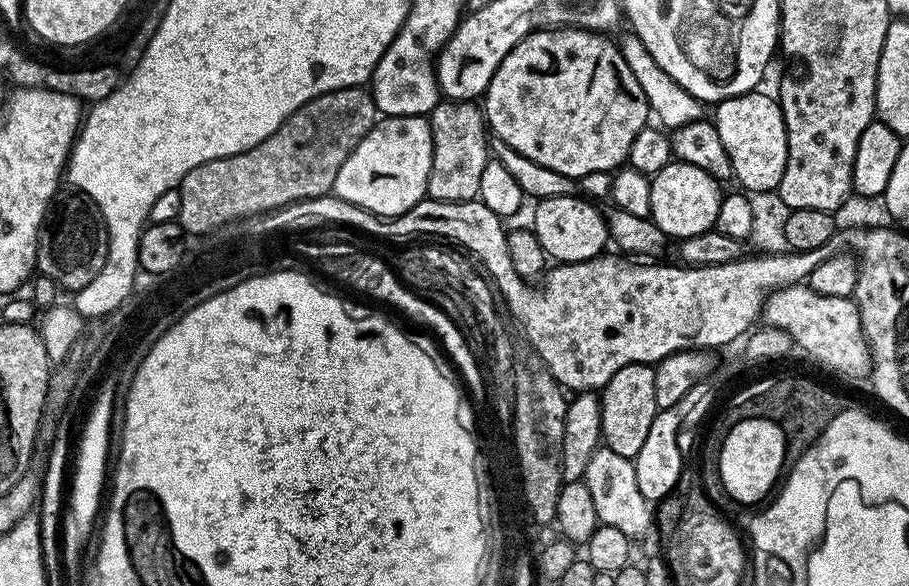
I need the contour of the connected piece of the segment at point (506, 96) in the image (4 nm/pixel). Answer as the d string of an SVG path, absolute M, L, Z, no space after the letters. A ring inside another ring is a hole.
M546 28L542 32L532 32L526 38L522 38L522 42L515 44L502 58L502 62L494 70L488 88L482 97L482 115L491 135L497 140L506 142L506 146L522 154L522 158L530 158L530 162L538 162L538 166L546 166L546 170L554 170L563 176L579 178L586 174L612 172L619 169L627 161L630 142L634 142L636 135L649 123L650 111L641 87L630 74L617 47L614 44L613 46L607 44L604 40L607 39L603 35L587 32L584 28Z

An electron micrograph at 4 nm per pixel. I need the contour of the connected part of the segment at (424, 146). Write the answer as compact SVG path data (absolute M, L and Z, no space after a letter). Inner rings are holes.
M390 116L377 119L372 128L354 146L334 178L332 192L354 206L376 216L406 214L428 194L432 165L432 127L423 116Z

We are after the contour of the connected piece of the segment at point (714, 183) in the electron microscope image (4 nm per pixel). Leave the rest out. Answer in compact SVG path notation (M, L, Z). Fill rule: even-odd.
M669 162L651 177L650 219L664 233L665 237L676 236L677 241L690 238L715 229L718 218L718 206L722 199L721 181L714 179L706 170L698 166Z

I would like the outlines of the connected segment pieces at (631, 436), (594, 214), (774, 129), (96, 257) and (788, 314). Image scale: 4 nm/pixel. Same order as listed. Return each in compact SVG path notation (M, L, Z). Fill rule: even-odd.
M631 364L622 366L610 382L606 382L600 398L600 434L603 447L622 454L622 458L632 460L645 445L646 434L658 411L654 394L655 367L651 364Z
M551 196L545 200L539 201L535 205L536 213L532 216L530 227L535 232L538 242L544 247L545 257L551 258L553 261L562 264L577 264L583 260L593 260L596 256L601 255L605 251L604 244L609 243L607 230L607 222L602 215L601 209L596 208L597 205L587 198L575 196Z
M753 90L741 96L731 96L715 105L714 123L722 146L730 160L735 183L745 193L774 192L779 189L786 170L788 139L786 122L782 118L779 99Z
M72 190L69 196L57 195L48 206L48 212L44 221L40 223L40 233L36 239L36 267L35 271L41 276L50 278L62 290L70 290L75 294L85 288L90 282L94 282L94 274L102 270L102 266L108 257L108 231L104 220L100 217L100 211L87 196Z
M803 283L778 288L765 297L763 323L786 331L793 343L822 363L854 378L867 375L871 353L861 330L861 318L851 297L833 298L819 295Z

